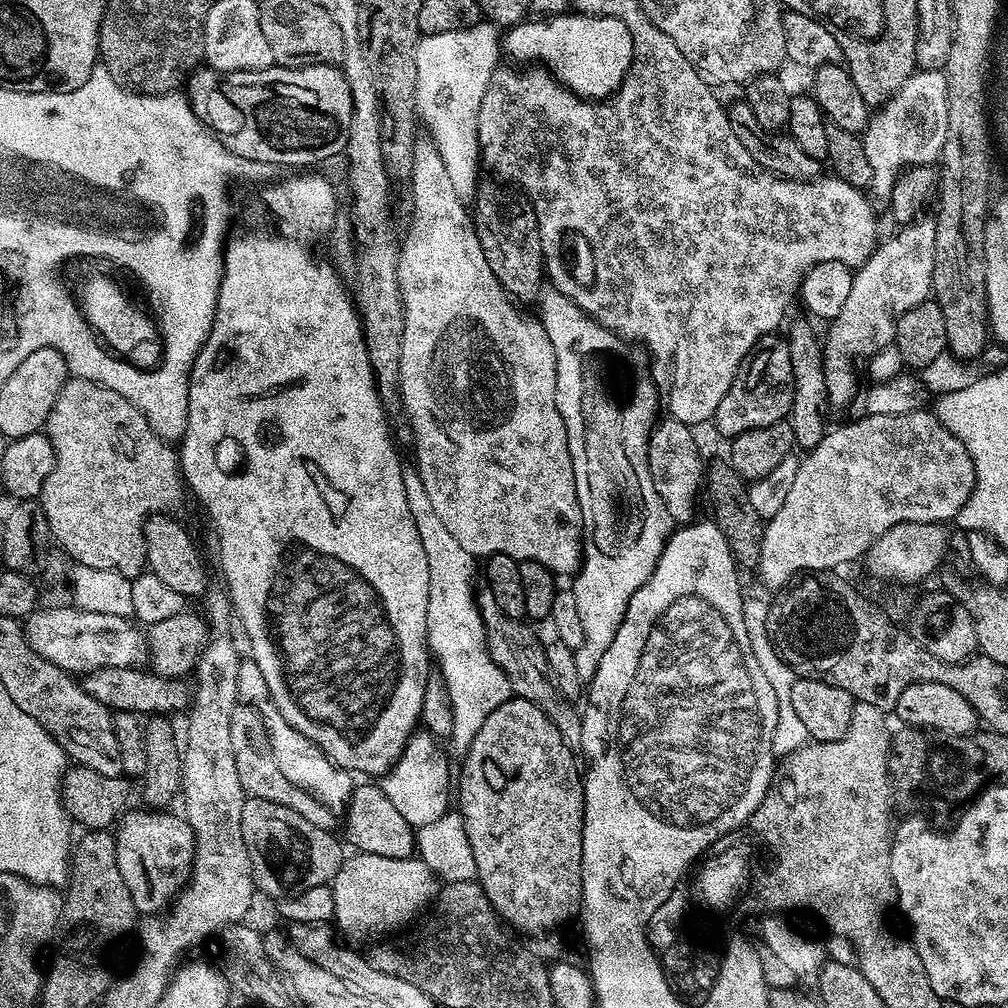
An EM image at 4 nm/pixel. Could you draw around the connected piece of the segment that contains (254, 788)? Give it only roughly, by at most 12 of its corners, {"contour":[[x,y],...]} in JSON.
{"contour":[[237,703],[230,746],[249,797],[278,802],[319,828],[334,813],[294,786],[266,747],[260,717]]}

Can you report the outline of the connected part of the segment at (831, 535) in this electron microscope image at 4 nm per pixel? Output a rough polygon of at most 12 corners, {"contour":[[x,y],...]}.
{"contour":[[931,411],[807,449],[760,580],[839,569],[890,526],[955,521],[966,446]]}

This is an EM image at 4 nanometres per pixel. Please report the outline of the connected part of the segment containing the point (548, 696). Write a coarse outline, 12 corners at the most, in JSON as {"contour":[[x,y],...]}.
{"contour":[[486,586],[474,599],[490,658],[568,747],[582,712],[546,671],[545,645],[502,614]]}

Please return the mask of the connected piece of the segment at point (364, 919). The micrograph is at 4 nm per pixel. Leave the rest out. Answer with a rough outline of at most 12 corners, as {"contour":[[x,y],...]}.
{"contour":[[349,855],[330,881],[335,927],[391,933],[433,899],[412,856]]}

